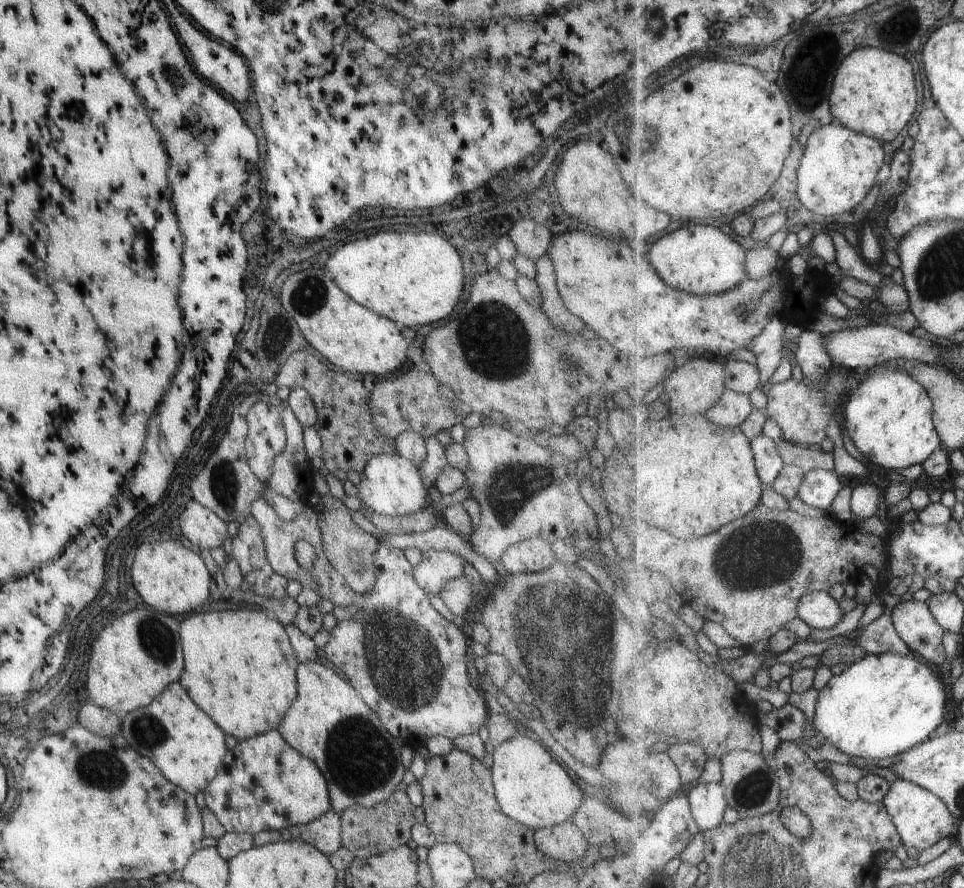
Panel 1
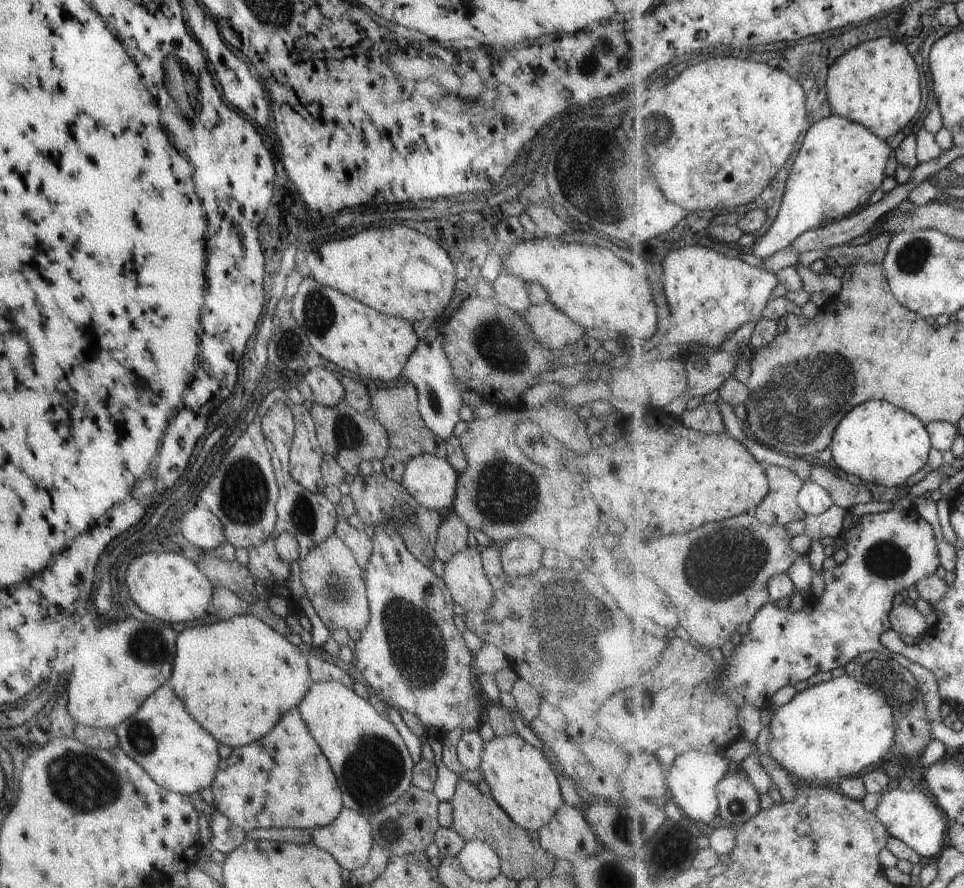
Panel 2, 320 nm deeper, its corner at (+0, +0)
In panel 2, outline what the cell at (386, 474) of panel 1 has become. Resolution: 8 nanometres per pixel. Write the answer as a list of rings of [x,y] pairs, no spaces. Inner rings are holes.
[[[423,453],[403,465],[399,484],[417,501],[417,506],[443,510],[453,502],[459,475],[444,456]]]

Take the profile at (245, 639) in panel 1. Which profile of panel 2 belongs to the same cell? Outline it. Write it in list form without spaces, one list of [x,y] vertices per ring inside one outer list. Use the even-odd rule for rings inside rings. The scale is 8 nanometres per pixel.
[[[240,612],[213,624],[181,630],[175,637],[175,656],[167,684],[183,702],[187,714],[209,736],[219,744],[237,748],[259,740],[287,710],[293,710],[301,702],[308,688],[307,659],[307,653],[301,652],[265,622]]]

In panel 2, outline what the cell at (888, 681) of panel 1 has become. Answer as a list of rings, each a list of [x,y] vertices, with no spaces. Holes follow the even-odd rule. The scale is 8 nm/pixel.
[[[847,674],[797,692],[791,701],[776,708],[769,726],[772,758],[789,772],[793,781],[803,783],[854,777],[887,756],[896,737],[888,697]]]

